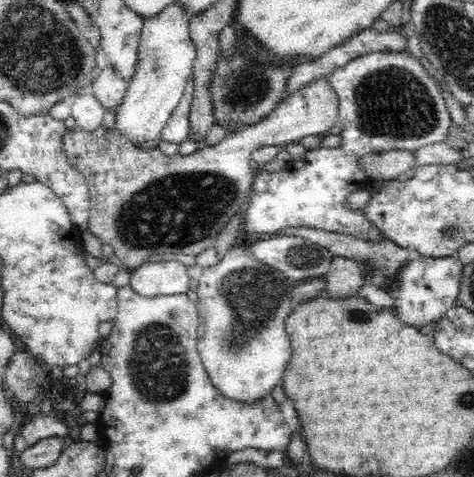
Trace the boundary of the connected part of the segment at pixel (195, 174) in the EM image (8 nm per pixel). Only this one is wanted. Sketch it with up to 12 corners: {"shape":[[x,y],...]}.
{"shape":[[325,76],[189,155],[64,133],[86,229],[128,271],[206,253],[247,203],[250,153],[327,135]]}

